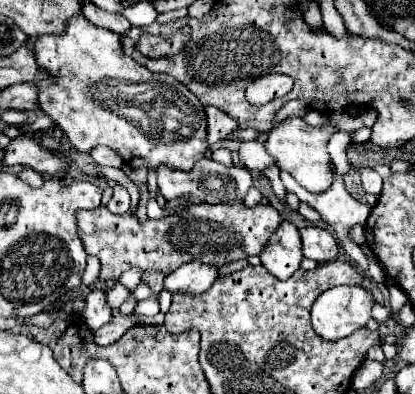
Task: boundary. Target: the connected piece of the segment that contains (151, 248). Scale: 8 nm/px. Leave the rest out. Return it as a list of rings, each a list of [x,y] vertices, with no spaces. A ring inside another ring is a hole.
[[[192,204],[190,208],[178,210],[164,218],[140,222],[136,210],[126,214],[112,214],[106,206],[96,206],[92,210],[76,212],[78,236],[84,250],[96,256],[102,264],[100,280],[118,280],[122,272],[130,268],[156,270],[168,276],[186,262],[202,262],[212,268],[226,266],[248,256],[256,256],[266,240],[274,234],[274,228],[282,222],[282,216],[274,206],[258,204],[248,208],[244,204]]]

